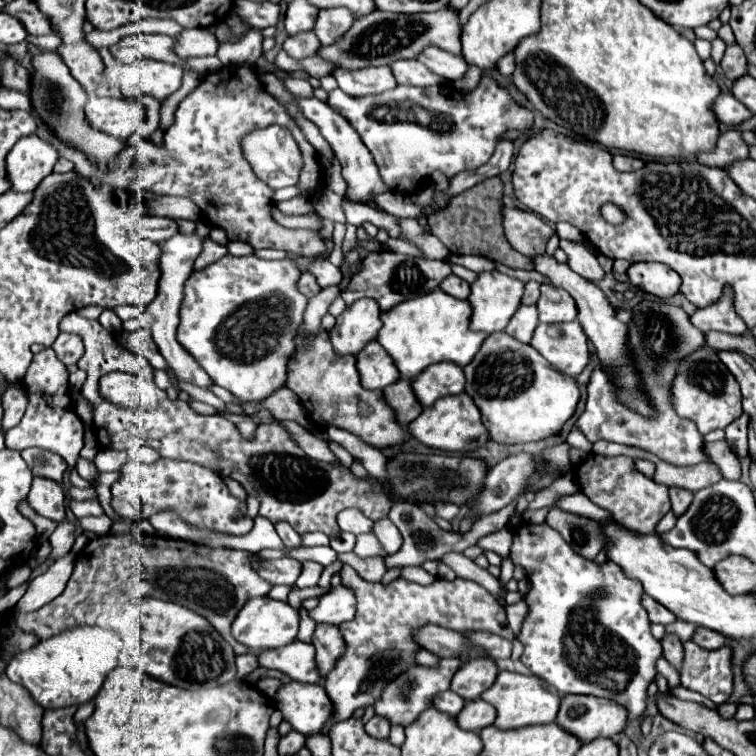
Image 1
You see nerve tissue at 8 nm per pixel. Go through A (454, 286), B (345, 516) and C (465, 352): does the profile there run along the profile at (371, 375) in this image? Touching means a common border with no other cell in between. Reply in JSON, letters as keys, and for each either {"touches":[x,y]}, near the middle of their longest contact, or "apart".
{"A":"apart","B":"apart","C":{"touches":[390,356]}}

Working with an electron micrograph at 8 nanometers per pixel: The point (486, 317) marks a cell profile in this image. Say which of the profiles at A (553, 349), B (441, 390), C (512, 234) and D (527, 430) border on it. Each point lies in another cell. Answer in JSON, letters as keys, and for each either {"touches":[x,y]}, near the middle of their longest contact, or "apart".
{"A":"apart","B":"apart","C":"apart","D":{"touches":[495,332]}}

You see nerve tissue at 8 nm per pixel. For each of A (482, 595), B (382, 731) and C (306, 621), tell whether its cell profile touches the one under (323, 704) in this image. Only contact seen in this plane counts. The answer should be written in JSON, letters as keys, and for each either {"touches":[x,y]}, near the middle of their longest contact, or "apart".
{"A":{"touches":[331,703]},"B":"apart","C":"apart"}

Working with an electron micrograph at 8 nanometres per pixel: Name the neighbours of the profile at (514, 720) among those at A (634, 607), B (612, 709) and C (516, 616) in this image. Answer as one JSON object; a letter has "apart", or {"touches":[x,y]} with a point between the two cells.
{"A":{"touches":[547,683]},"B":{"touches":[558,709]},"C":"apart"}

